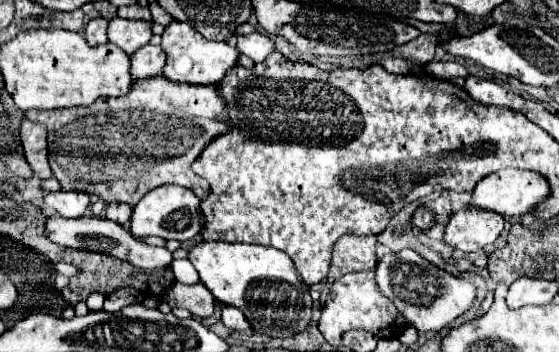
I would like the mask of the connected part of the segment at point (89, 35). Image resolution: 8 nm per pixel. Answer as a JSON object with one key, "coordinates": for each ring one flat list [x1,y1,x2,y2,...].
{"coordinates":[[94,18,86,24,84,28,84,38,90,46,98,46,98,44,104,44,108,42,108,36,106,36,106,28,108,28,108,20,104,18]]}

